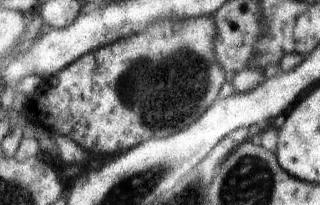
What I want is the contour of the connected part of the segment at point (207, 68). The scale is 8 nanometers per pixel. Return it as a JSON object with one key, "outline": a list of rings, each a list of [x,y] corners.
{"outline":[[[212,16],[158,20],[140,34],[88,52],[44,80],[37,92],[25,96],[24,114],[29,123],[70,138],[90,155],[123,153],[148,138],[176,134],[208,110],[225,82],[214,56],[215,42]]]}

